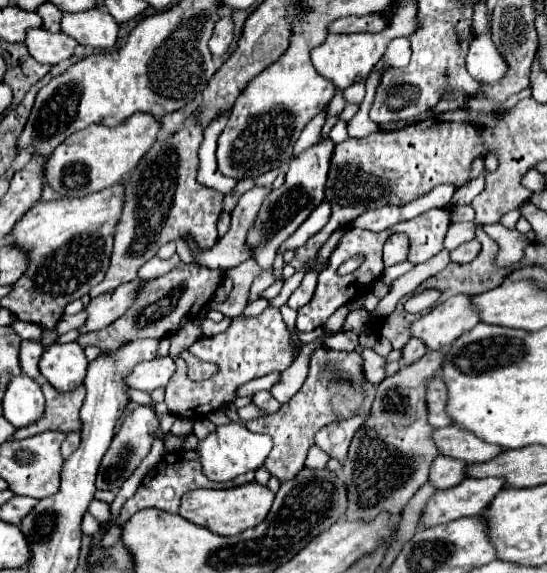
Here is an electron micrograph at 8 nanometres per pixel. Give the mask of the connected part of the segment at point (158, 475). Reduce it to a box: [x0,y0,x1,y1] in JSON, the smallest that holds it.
[116,451,254,525]

